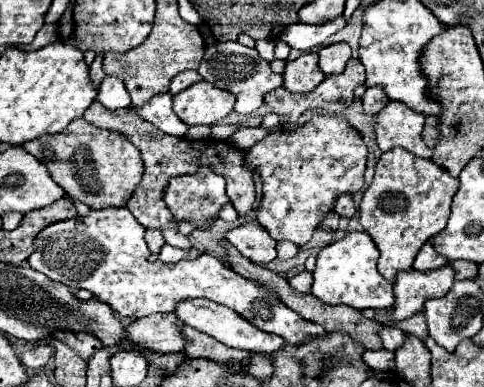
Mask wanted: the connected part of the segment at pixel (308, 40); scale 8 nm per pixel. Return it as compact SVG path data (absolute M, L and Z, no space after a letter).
M336 17L334 21L322 23L322 25L306 25L306 23L294 23L292 27L284 29L284 35L280 35L282 41L286 41L292 49L308 51L312 47L322 45L330 35L342 31L346 25L344 17Z

